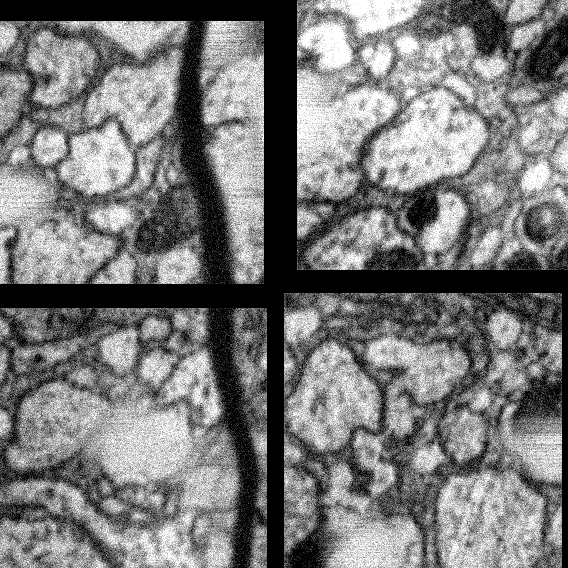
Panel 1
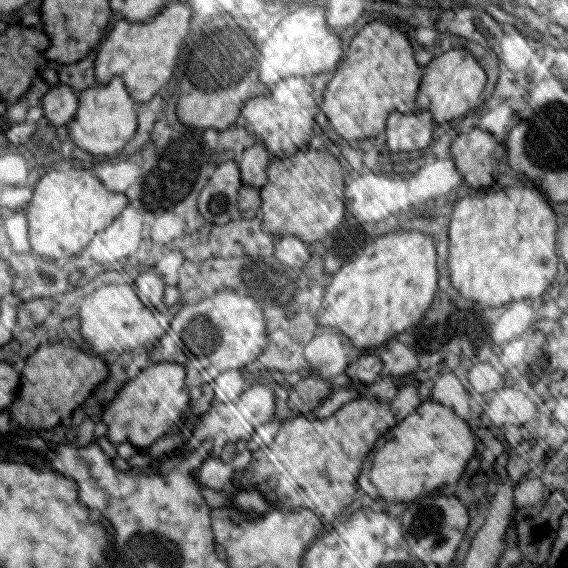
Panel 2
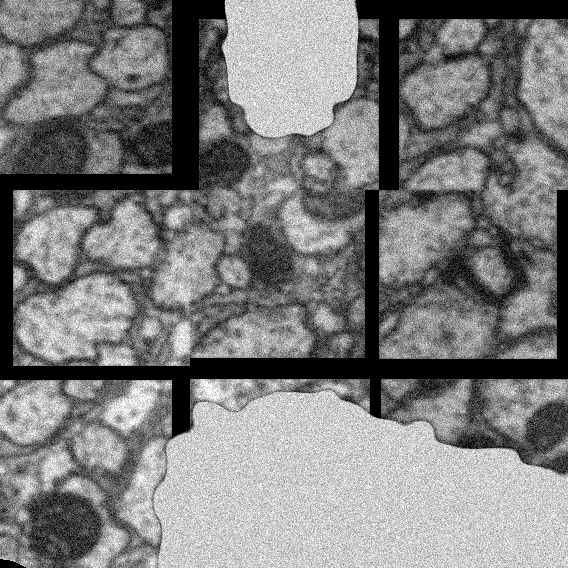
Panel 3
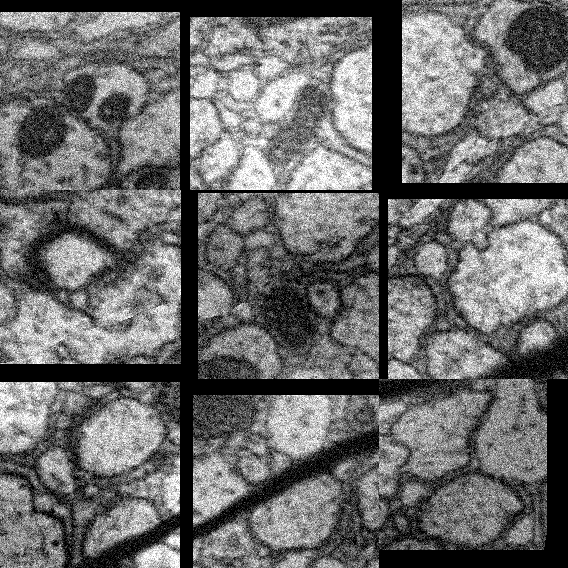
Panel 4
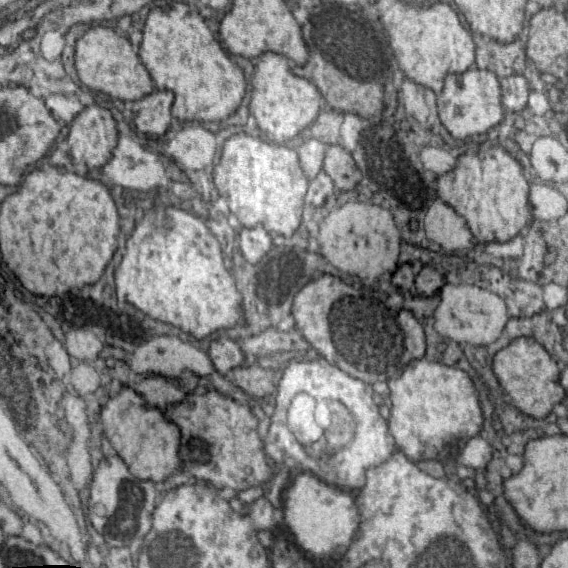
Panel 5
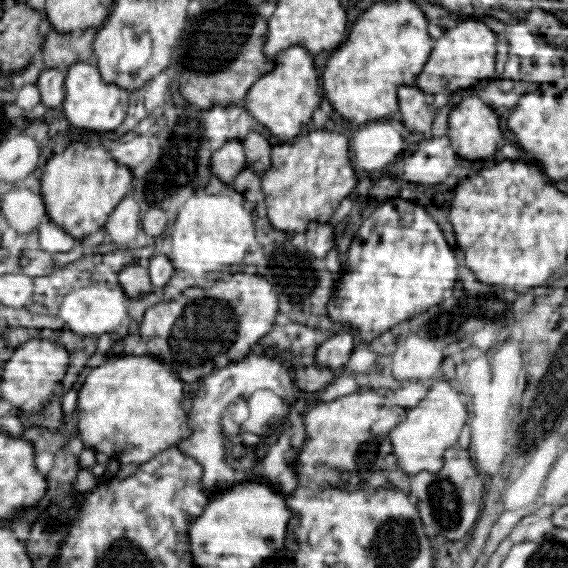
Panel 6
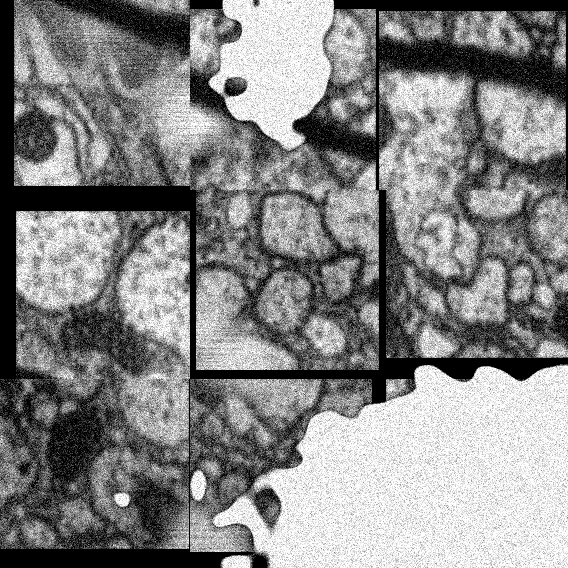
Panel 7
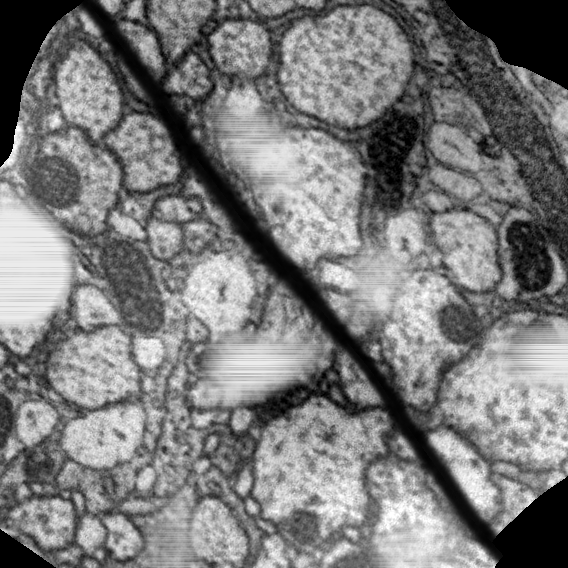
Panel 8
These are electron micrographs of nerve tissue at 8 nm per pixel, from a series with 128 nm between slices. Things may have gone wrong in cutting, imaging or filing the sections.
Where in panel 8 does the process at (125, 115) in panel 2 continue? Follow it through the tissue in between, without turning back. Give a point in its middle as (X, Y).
(20, 329)

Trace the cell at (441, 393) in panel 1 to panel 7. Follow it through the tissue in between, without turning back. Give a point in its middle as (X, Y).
(289, 227)

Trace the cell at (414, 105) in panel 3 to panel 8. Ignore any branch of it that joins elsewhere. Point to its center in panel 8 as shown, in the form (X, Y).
(215, 536)

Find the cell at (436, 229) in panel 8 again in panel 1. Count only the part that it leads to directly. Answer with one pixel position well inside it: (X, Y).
(436, 138)

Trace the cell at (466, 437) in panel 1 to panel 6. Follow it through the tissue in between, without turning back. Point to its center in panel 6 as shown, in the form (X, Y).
(474, 131)

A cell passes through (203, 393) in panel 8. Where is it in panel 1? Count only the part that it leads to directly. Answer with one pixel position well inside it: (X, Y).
(155, 331)

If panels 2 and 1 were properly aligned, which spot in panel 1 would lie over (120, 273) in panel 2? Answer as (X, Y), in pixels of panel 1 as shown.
(118, 313)

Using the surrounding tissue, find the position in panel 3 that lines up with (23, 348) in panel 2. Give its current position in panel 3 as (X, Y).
(415, 58)

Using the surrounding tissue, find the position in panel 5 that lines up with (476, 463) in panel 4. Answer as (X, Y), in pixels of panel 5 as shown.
(446, 1)

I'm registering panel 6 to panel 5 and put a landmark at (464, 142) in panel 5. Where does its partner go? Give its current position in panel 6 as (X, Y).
(103, 142)

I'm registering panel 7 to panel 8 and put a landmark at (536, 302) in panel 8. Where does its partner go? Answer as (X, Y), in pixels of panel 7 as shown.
(161, 70)

